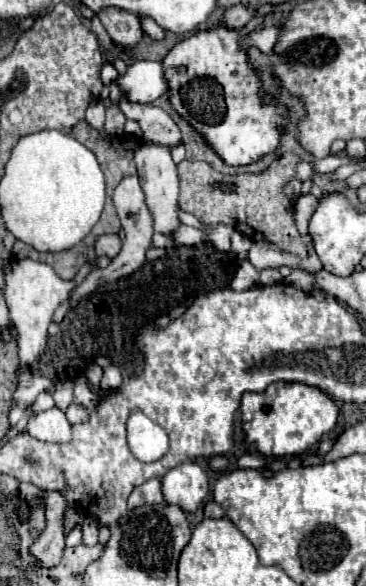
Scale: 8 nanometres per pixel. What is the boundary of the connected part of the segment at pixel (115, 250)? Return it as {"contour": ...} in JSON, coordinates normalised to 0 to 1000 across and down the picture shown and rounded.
{"contour":[[[273,401],[262,408],[262,435],[268,439],[301,439],[311,442],[328,432],[333,411],[322,401]]]}

